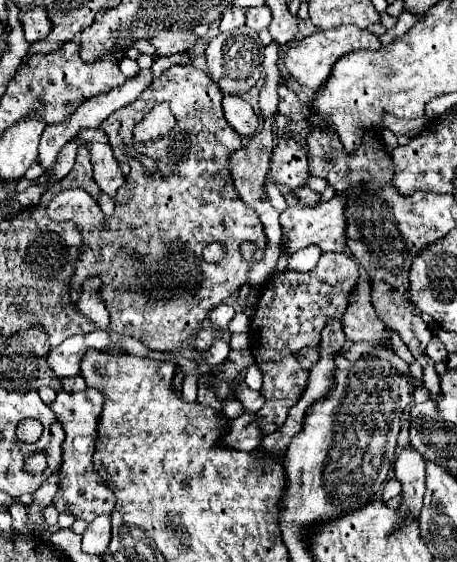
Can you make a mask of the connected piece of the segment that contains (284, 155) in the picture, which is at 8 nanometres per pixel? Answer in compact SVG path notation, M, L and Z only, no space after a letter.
M282 137L272 155L270 175L278 185L284 185L288 189L296 191L300 187L306 187L310 179L306 151L296 141Z

